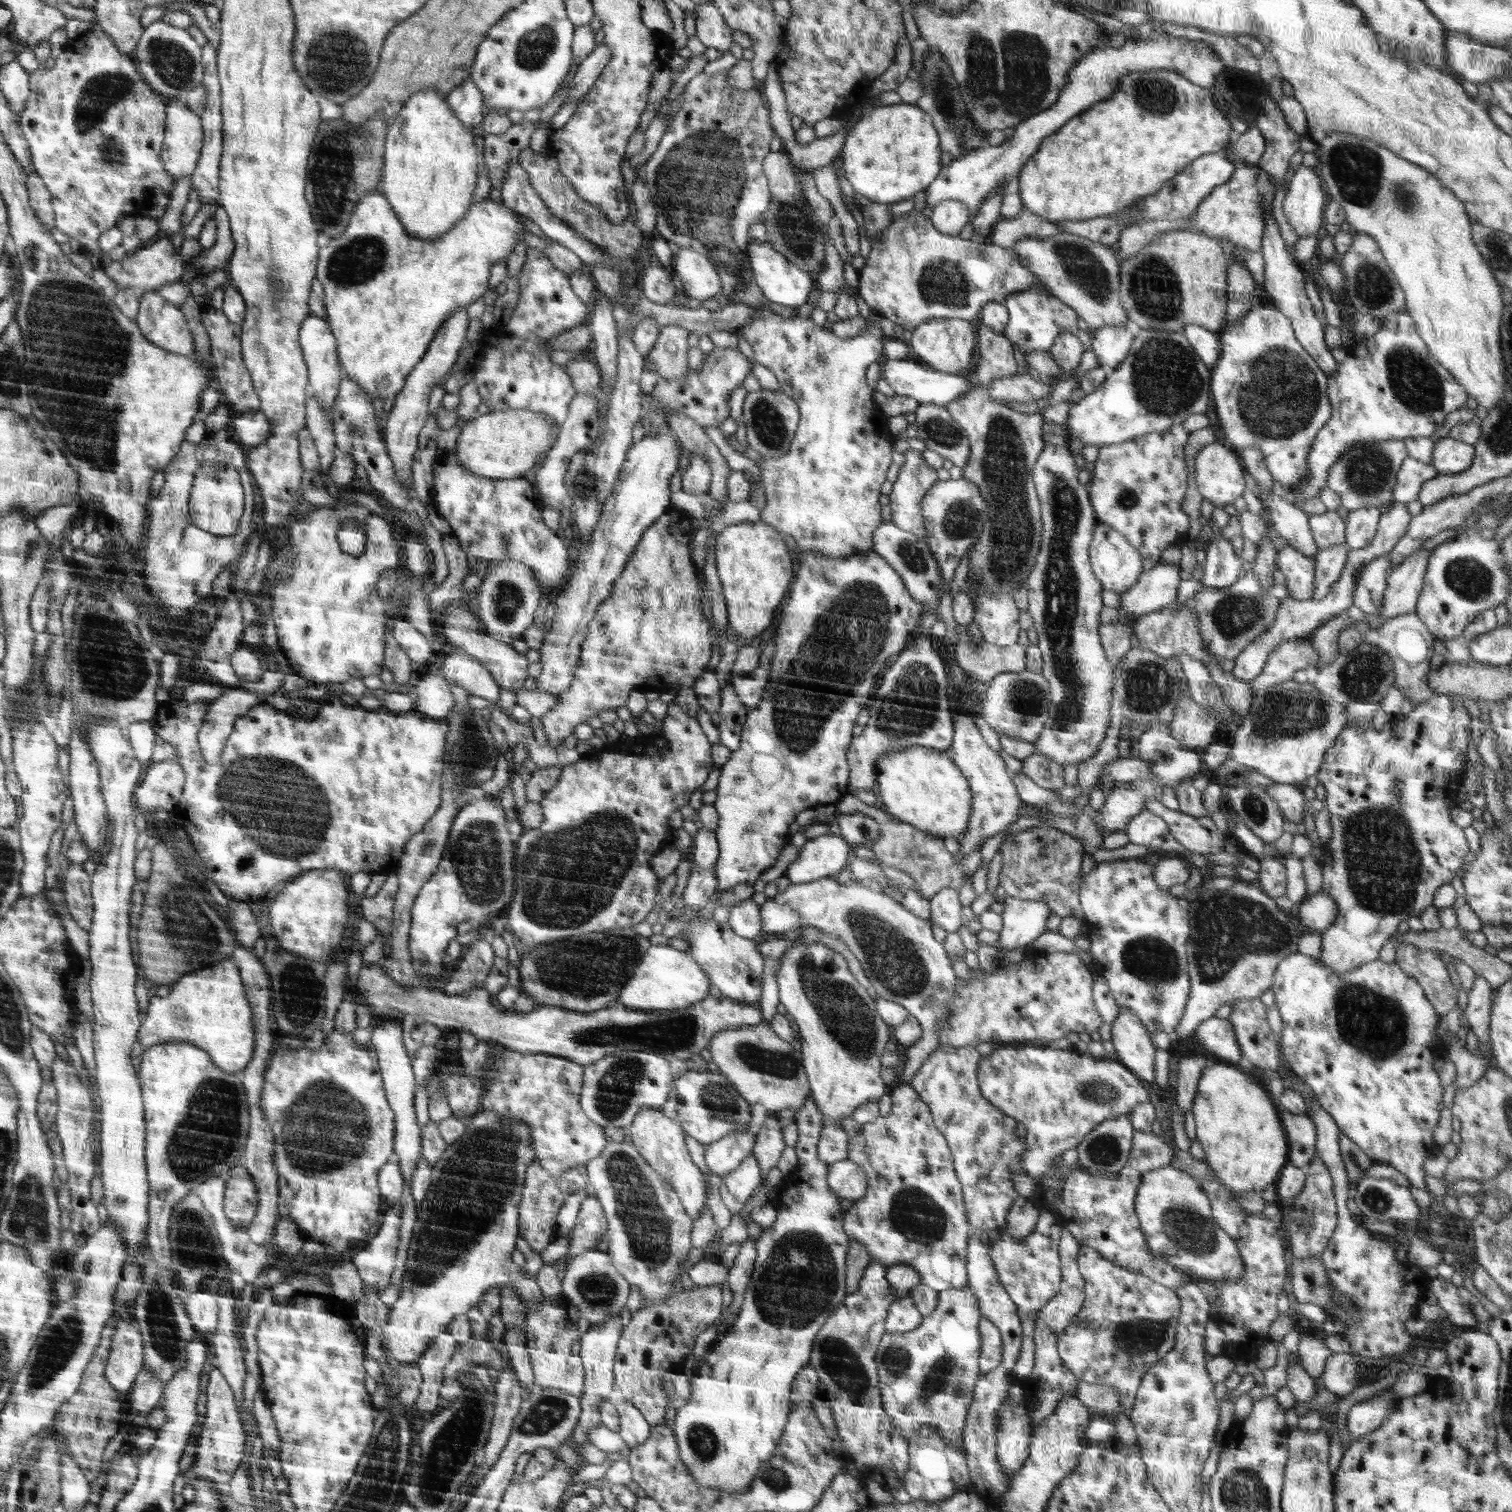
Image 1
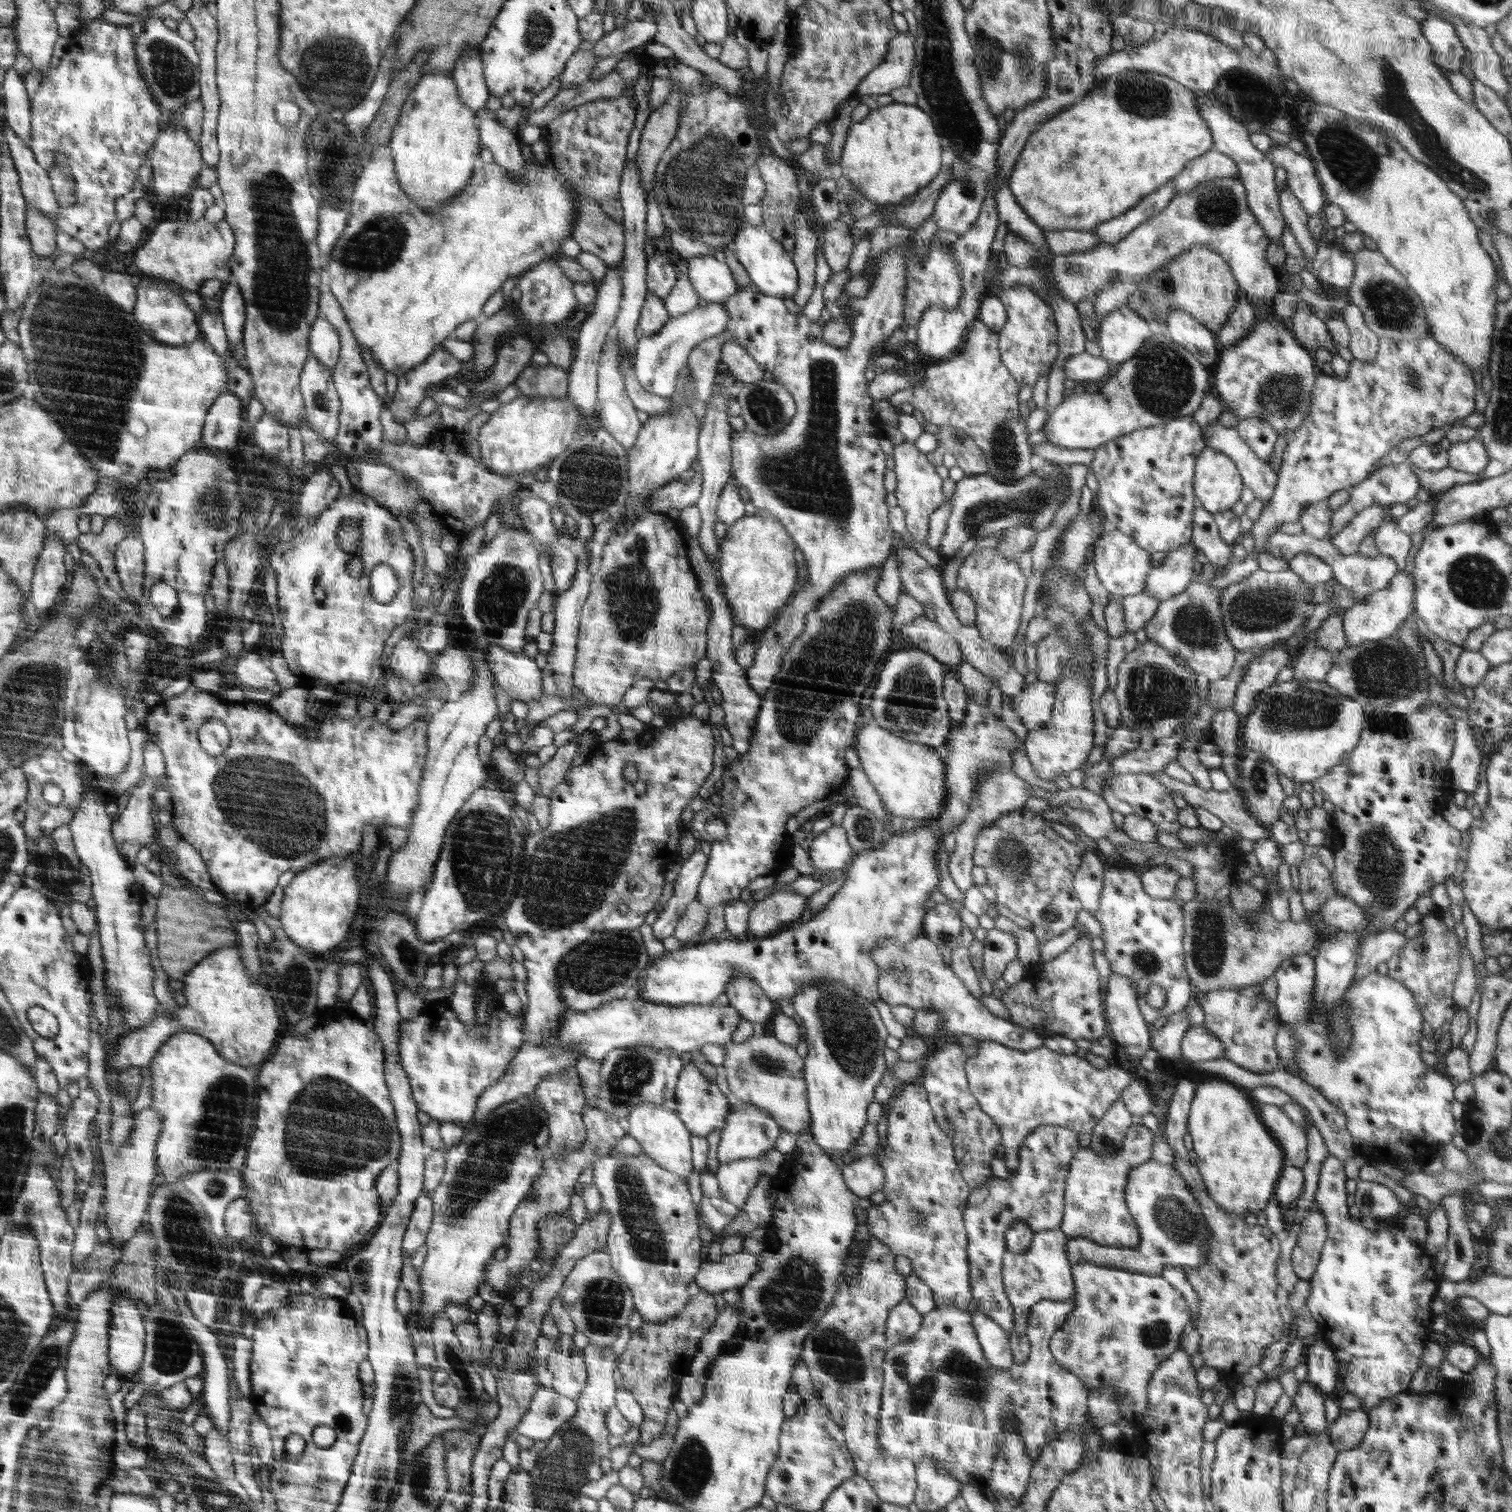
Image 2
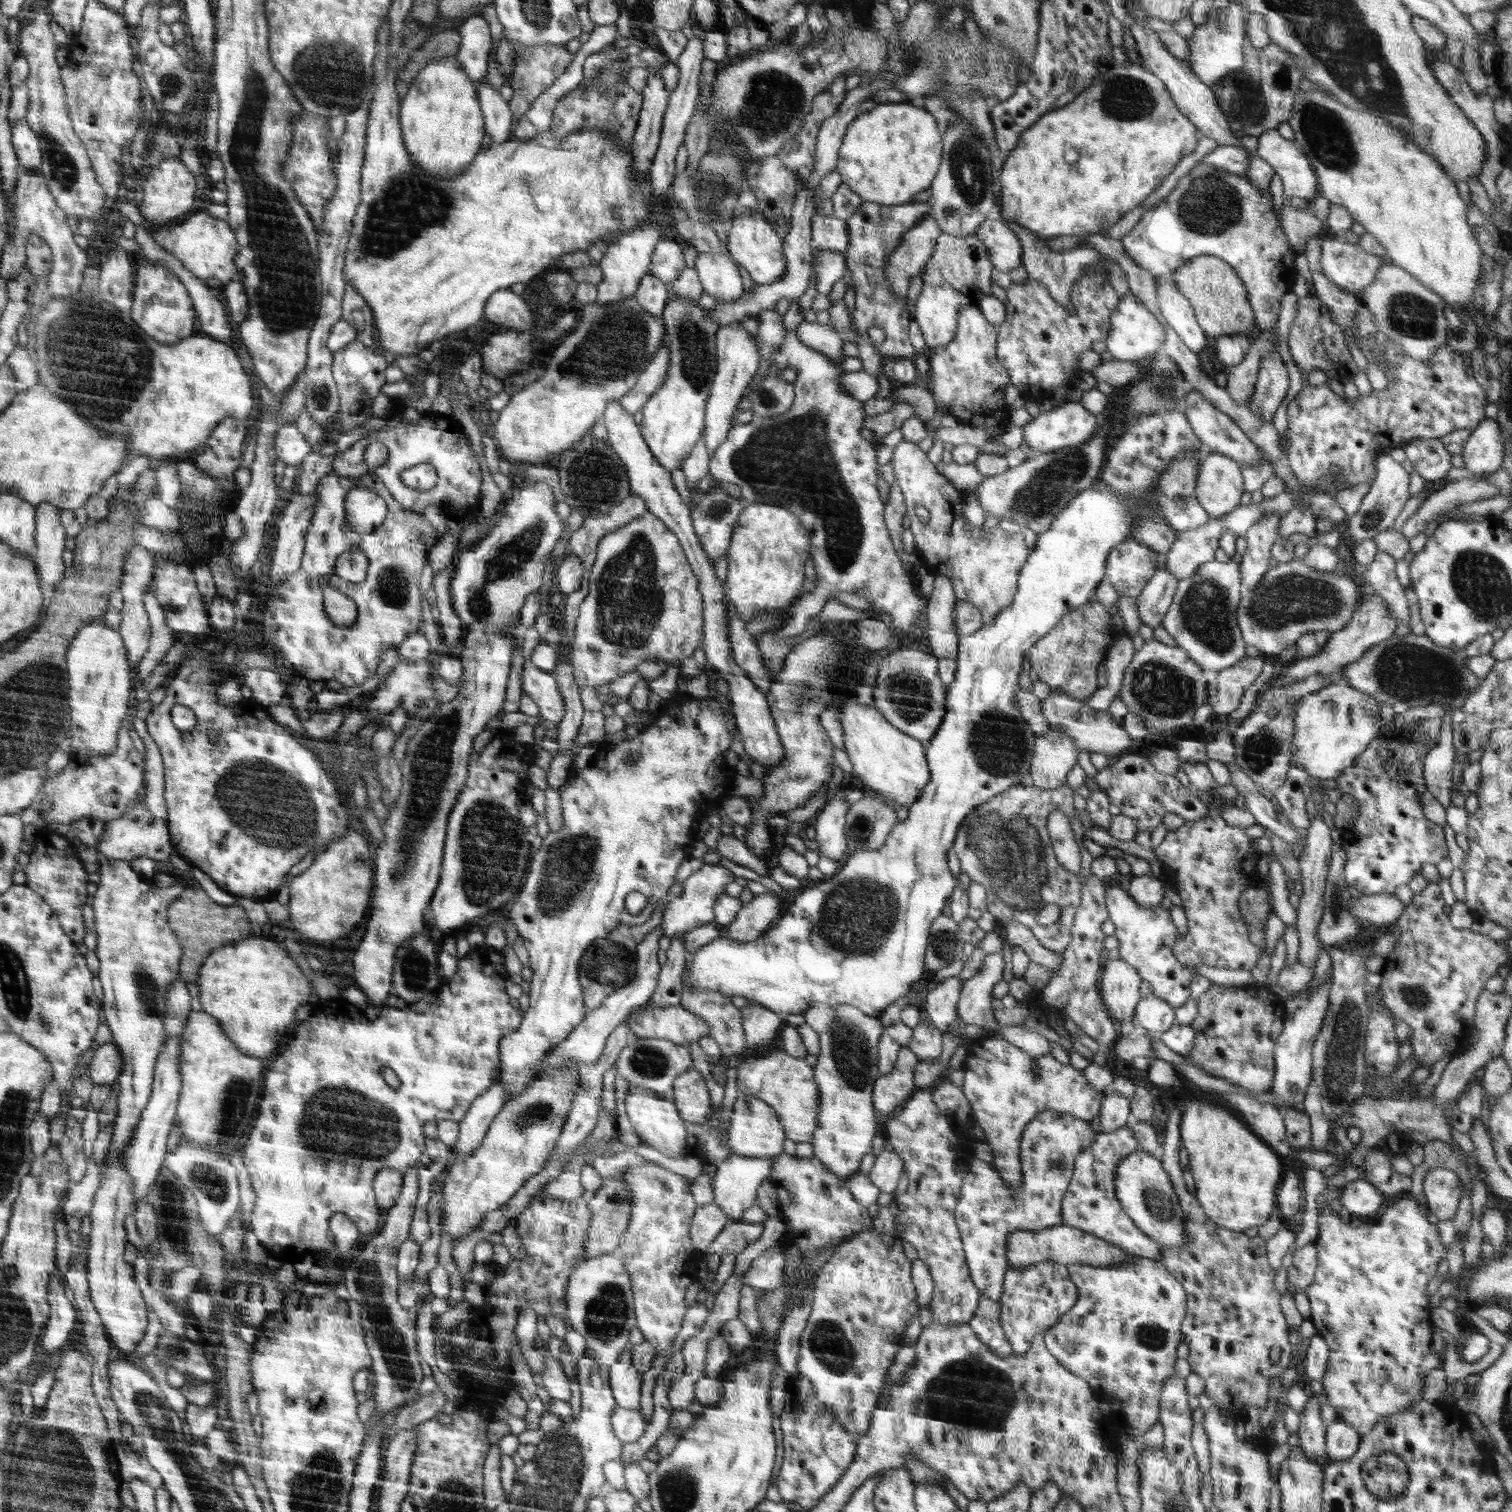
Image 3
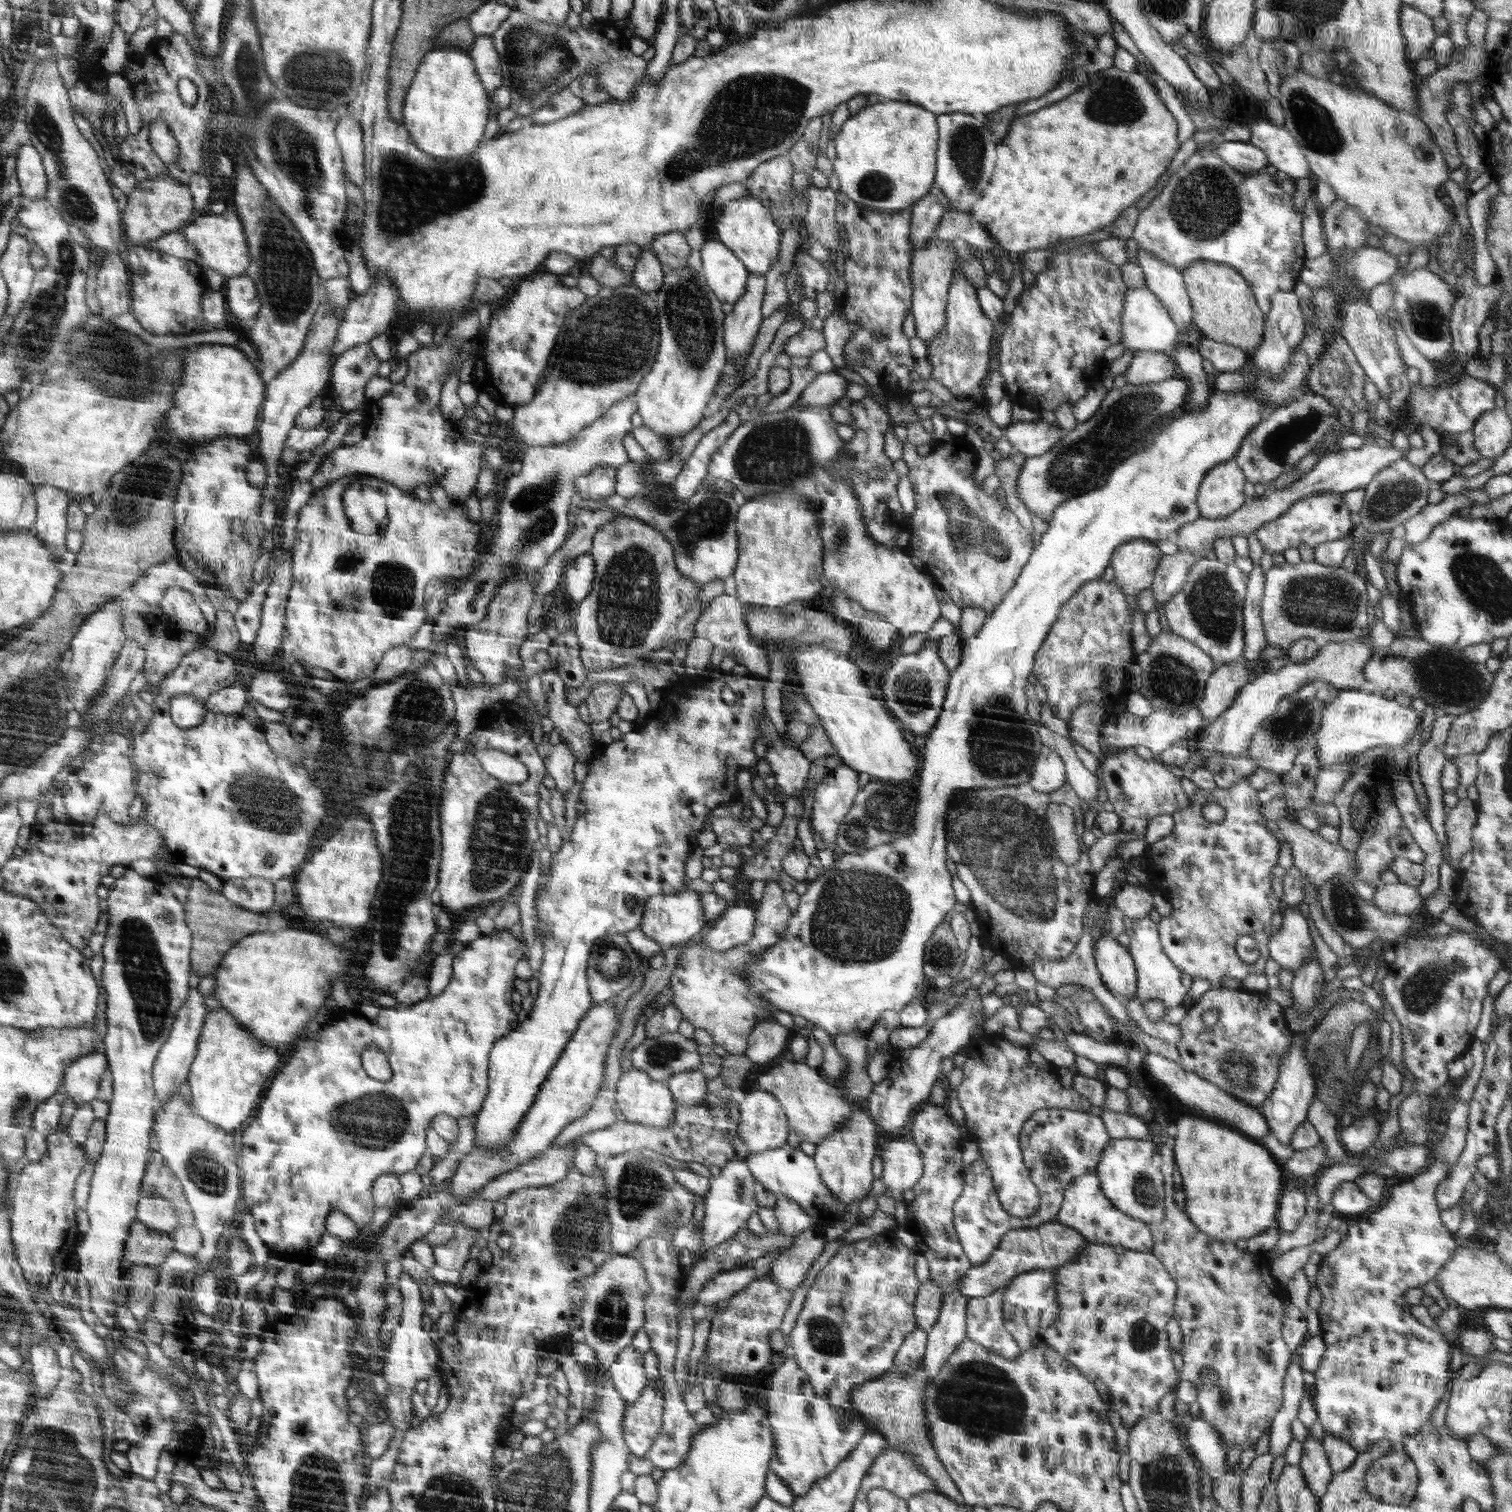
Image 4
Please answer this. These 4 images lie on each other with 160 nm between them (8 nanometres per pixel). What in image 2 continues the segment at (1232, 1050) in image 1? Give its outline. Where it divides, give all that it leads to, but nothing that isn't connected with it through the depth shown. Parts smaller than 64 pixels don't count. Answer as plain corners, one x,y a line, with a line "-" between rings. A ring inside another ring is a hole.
1203,1024
1197,1027
1190,1026
1184,1034
1180,1048
1182,1058
1196,1063
1225,1058
1222,1043
1212,1035
1212,1032
1206,1030

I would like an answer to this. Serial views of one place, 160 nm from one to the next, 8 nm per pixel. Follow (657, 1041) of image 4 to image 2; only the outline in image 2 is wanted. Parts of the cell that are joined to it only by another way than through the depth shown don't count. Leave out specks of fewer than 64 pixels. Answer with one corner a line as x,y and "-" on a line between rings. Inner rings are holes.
636,1046
612,1050
601,1061
601,1083
592,1109
604,1111
623,1122
633,1107
640,1103
662,1105
665,1100
674,1098
684,1067
679,1054
664,1049

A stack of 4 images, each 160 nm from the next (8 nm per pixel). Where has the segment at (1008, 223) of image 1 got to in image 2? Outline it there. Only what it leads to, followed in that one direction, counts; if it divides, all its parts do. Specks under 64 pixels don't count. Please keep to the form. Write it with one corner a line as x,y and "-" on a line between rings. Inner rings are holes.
1043,230
1043,235
1054,255
1066,255
1070,252
1090,251
1101,243
1096,233
1086,230

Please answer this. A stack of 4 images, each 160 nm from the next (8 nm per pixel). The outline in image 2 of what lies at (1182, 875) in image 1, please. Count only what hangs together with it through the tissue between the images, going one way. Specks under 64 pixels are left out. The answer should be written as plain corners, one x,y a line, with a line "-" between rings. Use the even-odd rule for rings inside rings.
1166,865
1143,868
1141,883
1144,893
1154,899
1173,899
1182,877

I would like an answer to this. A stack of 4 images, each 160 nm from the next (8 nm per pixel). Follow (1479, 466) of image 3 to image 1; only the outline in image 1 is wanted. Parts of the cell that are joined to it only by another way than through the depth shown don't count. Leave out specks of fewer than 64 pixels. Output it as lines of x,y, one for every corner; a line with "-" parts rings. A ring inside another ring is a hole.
1446,436
1435,443
1432,466
1440,475
1456,474
1472,466
1474,453
1474,445

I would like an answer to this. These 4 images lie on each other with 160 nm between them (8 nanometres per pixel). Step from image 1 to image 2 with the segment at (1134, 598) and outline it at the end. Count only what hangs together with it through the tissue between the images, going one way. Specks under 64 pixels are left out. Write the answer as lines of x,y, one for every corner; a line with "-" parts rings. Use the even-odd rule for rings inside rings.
1192,540
1169,551
1158,568
1150,569
1144,592
1159,598
1161,602
1180,594
1192,581
1194,561
1199,553

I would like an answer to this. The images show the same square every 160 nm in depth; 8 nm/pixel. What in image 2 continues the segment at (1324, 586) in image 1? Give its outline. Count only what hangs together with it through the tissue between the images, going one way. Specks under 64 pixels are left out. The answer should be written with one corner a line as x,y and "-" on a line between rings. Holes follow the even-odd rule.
1382,505
1363,508
1345,527
1331,540
1342,556
1357,553
1360,543
1371,530
1377,529
1384,518
1386,509

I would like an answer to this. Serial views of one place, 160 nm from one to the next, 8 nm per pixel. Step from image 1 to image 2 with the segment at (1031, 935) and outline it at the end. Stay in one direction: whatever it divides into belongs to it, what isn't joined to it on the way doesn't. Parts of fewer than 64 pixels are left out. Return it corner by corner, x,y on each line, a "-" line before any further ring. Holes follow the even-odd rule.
987,931
984,942
982,974
995,982
1003,978
1004,969
1017,958
1017,944
1013,934
1006,931

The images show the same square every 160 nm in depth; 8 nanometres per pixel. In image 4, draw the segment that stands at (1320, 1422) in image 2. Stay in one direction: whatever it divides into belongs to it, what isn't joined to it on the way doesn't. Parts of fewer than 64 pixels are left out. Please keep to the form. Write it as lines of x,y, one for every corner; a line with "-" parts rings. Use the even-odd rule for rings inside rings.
1310,1431
1308,1439
1303,1443
1299,1467
1302,1469
1308,1488
1317,1500
1320,1500
1326,1492
1333,1472
1321,1441
1316,1441

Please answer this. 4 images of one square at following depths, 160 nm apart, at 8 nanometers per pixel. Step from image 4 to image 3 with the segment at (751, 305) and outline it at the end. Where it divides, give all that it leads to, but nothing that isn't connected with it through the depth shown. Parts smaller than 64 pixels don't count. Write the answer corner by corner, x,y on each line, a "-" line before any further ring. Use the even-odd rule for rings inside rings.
741,322
728,324
718,330
718,343
716,344
716,360
718,361
718,371
711,387
709,400
706,409
706,424
704,424
703,439
710,454
724,442
724,439
732,430
732,420
734,412
744,404
743,392
750,384
753,376
757,374
761,364
754,336
744,330

